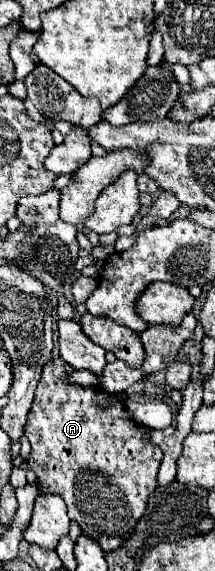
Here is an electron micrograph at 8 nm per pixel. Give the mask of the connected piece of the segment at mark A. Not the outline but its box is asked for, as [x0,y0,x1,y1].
[25,357,163,553]

